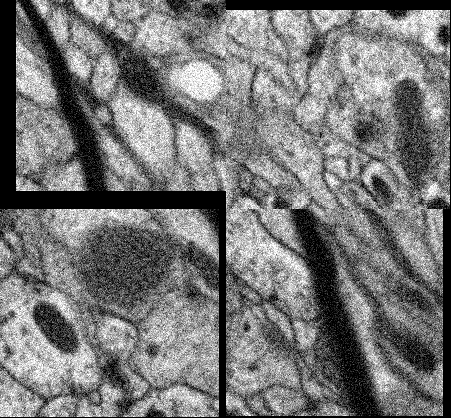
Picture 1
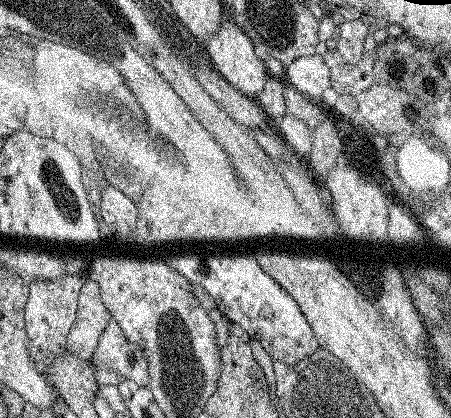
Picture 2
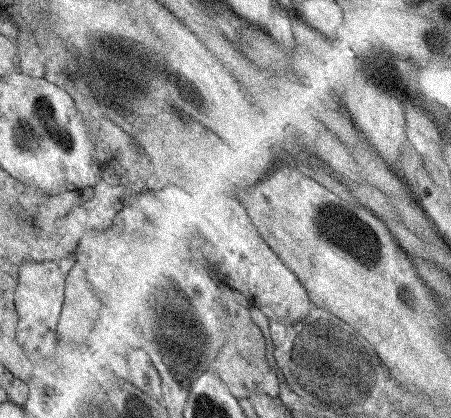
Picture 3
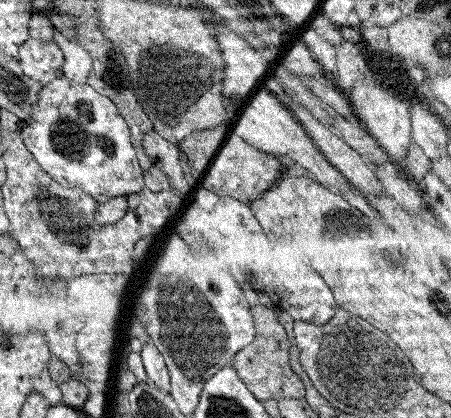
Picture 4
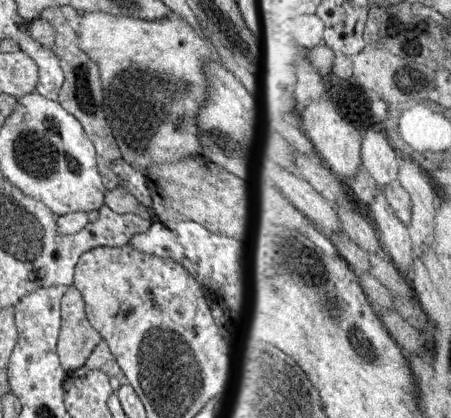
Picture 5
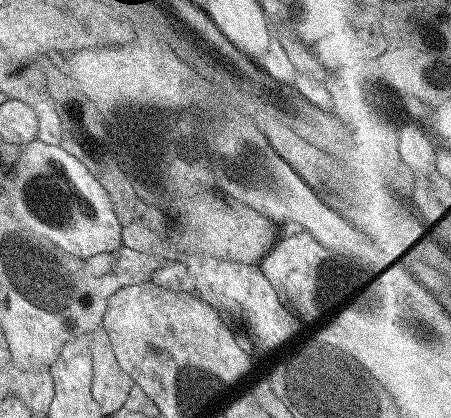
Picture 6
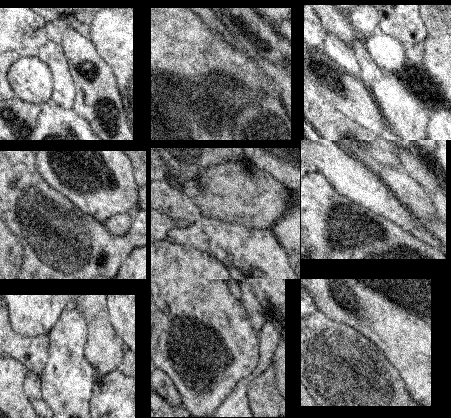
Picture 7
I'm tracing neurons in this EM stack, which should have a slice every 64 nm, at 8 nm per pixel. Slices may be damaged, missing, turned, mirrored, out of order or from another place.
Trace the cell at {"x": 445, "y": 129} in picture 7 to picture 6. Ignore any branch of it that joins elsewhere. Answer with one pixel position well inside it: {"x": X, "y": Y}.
{"x": 415, "y": 151}

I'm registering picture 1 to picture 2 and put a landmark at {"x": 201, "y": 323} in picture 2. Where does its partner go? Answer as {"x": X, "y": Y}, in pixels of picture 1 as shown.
{"x": 438, "y": 92}

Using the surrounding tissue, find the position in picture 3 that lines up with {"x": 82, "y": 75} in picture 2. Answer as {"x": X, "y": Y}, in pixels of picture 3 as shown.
{"x": 92, "y": 17}

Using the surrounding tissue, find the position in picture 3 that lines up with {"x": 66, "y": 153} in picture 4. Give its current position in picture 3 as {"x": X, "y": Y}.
{"x": 25, "y": 149}

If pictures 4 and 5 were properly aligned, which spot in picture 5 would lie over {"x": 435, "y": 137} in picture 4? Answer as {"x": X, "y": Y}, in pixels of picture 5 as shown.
{"x": 388, "y": 168}

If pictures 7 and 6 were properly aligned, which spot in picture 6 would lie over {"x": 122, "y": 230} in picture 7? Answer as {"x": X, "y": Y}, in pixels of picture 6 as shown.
{"x": 109, "y": 268}

